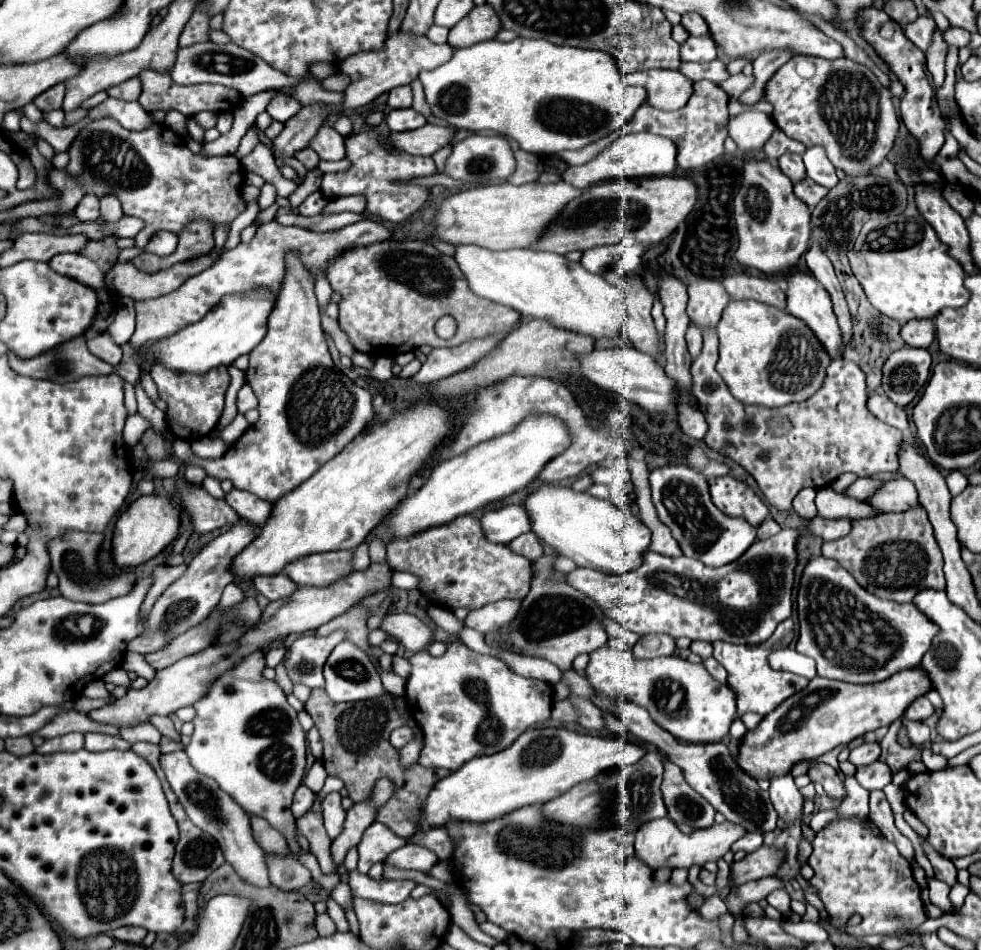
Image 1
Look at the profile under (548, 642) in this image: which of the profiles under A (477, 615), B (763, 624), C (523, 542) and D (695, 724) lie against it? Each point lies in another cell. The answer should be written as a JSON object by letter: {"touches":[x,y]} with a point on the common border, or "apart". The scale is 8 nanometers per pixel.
{"A":{"touches":[506,624]},"B":{"touches":[586,597]},"C":{"touches":[539,557]},"D":{"touches":[599,648]}}

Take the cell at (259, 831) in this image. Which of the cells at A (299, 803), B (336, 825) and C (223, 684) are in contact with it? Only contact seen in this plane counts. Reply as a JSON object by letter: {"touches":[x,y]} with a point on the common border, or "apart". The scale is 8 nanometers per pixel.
{"A":"apart","B":"apart","C":{"touches":[273,828]}}

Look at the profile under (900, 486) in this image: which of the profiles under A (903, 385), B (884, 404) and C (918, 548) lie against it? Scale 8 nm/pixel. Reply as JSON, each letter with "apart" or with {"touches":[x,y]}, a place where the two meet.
{"A":"apart","B":"apart","C":{"touches":[900,511]}}

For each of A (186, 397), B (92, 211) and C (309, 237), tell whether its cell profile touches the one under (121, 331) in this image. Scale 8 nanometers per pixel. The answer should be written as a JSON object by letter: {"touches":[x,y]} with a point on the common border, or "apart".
{"A":"apart","B":"apart","C":{"touches":[135,321]}}

